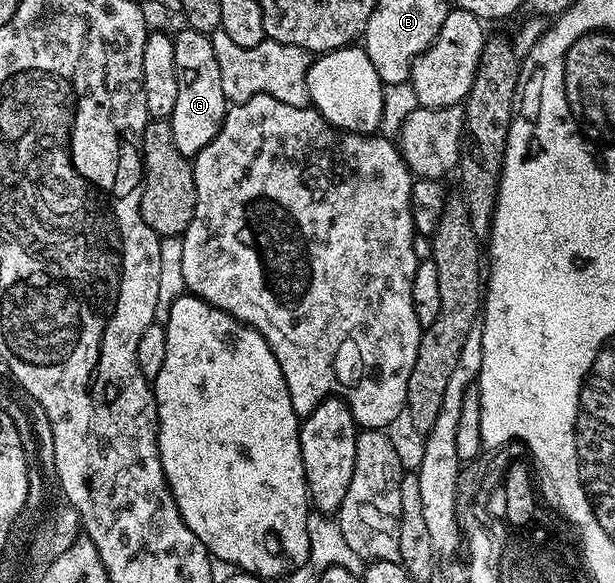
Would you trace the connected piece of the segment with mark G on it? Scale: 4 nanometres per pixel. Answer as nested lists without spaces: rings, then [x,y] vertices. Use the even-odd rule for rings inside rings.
[[[180,27],[179,33],[174,33],[173,62],[177,62],[177,106],[173,106],[171,129],[173,142],[177,150],[188,158],[194,158],[202,148],[213,142],[215,135],[221,130],[223,120],[227,117],[229,102],[225,98],[225,90],[221,90],[221,70],[217,66],[217,58],[213,54],[213,42],[206,32],[198,32],[192,28]]]

